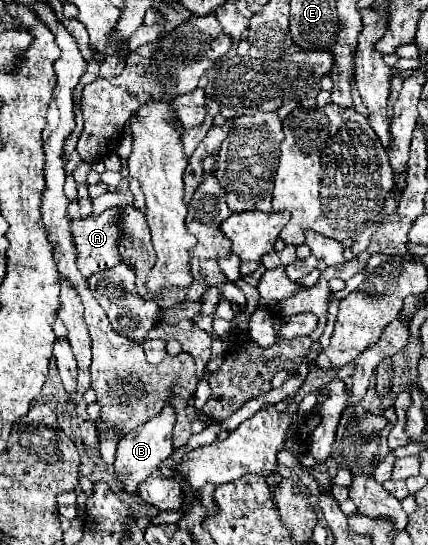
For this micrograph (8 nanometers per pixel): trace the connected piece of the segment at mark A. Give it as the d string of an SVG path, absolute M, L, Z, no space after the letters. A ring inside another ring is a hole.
M112 207L96 217L82 217L72 221L72 235L78 249L78 269L82 275L116 267L122 257L118 253L118 239L122 225L118 223L120 209Z

